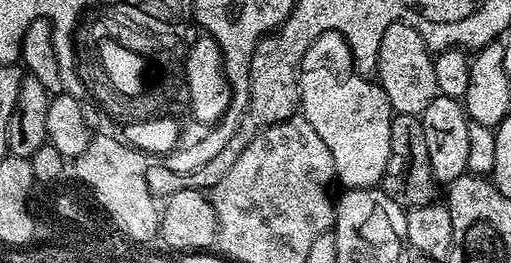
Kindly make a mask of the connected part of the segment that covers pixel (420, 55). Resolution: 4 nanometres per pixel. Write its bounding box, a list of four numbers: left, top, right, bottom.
[375,20,436,116]

